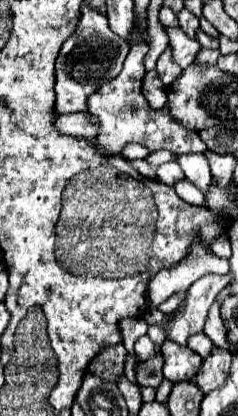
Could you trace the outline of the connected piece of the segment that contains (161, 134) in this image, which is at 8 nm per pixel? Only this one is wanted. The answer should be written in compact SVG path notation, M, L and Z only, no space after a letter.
M131 42L129 56L125 60L125 66L117 78L107 82L99 92L95 92L89 98L89 112L97 118L101 118L101 134L95 138L95 142L105 150L119 154L129 142L139 142L147 146L149 150L171 150L177 154L193 154L193 152L205 152L207 146L199 138L199 132L183 128L181 122L177 122L167 108L153 110L147 106L147 100L141 94L141 82L145 76L143 58L147 54L149 46L145 42Z

